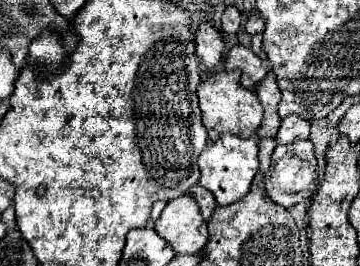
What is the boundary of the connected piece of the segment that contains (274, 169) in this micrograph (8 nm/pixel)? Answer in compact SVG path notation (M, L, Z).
M295 138L291 144L277 144L273 156L271 156L271 168L265 180L267 194L273 202L293 208L295 204L303 202L307 196L313 196L317 190L317 158L315 158L315 146L311 140Z

